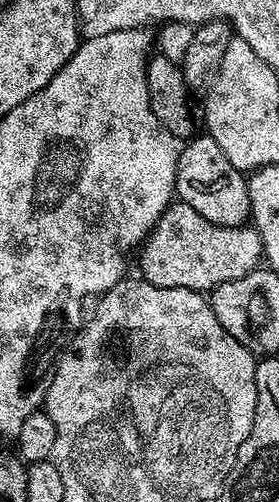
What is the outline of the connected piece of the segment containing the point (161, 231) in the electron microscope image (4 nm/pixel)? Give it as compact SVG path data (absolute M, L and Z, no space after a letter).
M171 202L156 226L141 245L141 279L152 286L183 288L193 292L209 293L220 282L232 282L244 278L263 263L262 239L252 226L225 228L216 222L208 222L204 214L196 214L192 206Z

